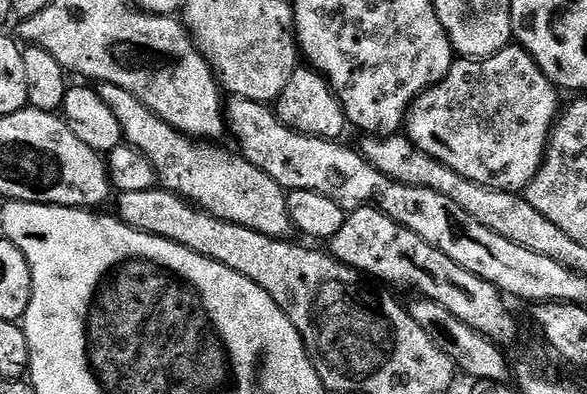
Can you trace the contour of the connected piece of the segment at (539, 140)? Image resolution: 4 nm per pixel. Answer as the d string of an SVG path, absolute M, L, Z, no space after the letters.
M511 45L487 59L459 58L439 83L415 99L406 116L405 134L418 150L452 169L468 181L497 191L521 192L529 188L548 151L546 138L559 118L559 88L541 71L526 50Z

